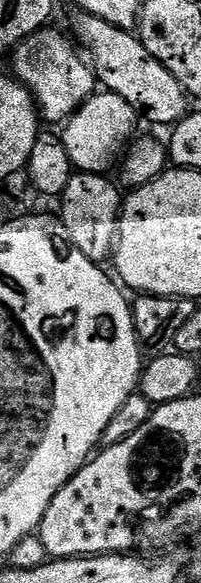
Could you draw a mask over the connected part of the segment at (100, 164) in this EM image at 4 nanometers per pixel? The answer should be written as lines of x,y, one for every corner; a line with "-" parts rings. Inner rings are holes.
101,91
95,93
88,100
84,102
67,120
64,124
64,131
61,131
61,138
64,146
67,149
67,155
70,156
74,168
78,172
83,173
100,173
106,174
107,170
113,163
118,162
120,155
124,152
124,149
130,144
130,141
134,138
134,133
137,124
139,124
139,118
134,108
122,96
115,95
108,91

